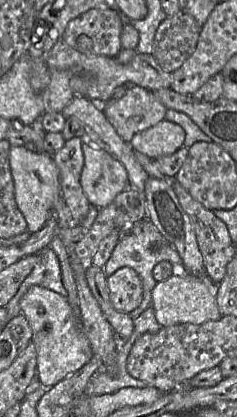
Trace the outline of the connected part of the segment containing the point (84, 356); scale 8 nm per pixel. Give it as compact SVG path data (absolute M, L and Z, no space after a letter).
M31 286L20 301L32 330L37 349L36 375L44 388L51 388L68 375L81 369L93 357L90 343L83 334L78 318L67 297L41 286Z

